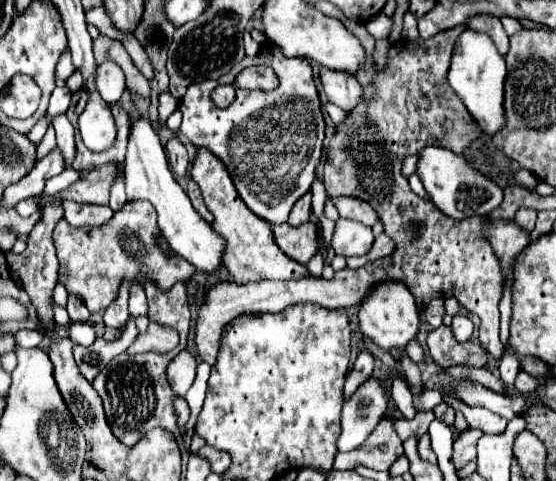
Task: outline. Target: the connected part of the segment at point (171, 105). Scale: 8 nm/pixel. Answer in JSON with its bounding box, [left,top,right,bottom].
[159,92,178,121]

